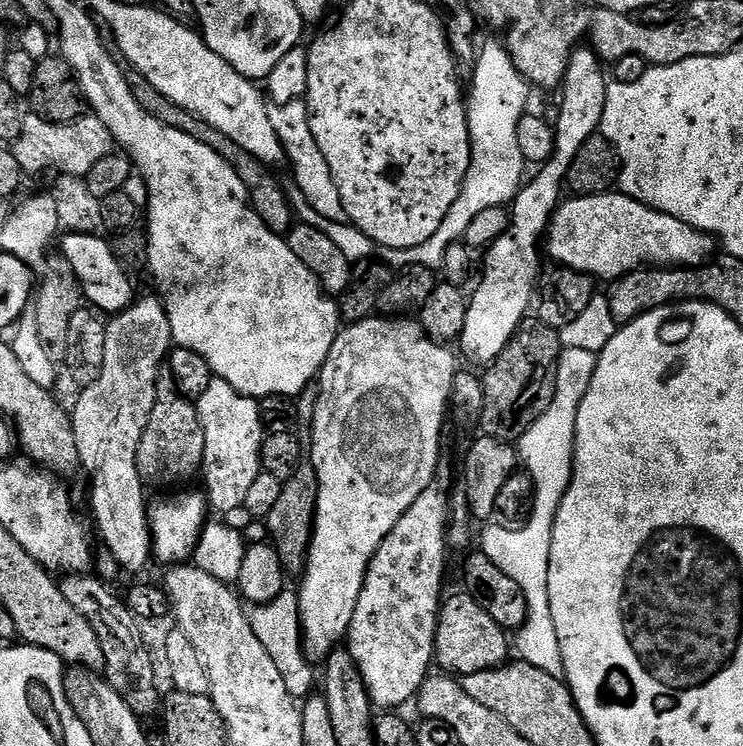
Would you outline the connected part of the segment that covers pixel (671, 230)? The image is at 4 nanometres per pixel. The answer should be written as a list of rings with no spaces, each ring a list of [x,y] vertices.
[[[619,190],[599,192],[593,196],[579,194],[565,199],[546,233],[546,252],[561,268],[569,268],[597,281],[611,282],[636,272],[642,266],[679,266],[696,268],[713,259],[713,237],[670,218]]]

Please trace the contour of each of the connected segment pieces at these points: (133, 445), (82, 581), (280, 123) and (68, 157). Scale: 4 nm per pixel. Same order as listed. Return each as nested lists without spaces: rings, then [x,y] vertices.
[[[136,298],[132,304],[129,305],[124,312],[115,313],[107,321],[106,324],[106,350],[102,358],[102,370],[96,375],[95,380],[87,385],[88,388],[76,400],[76,405],[70,408],[70,415],[72,418],[72,429],[74,430],[74,442],[78,446],[78,458],[82,465],[83,471],[88,471],[88,476],[92,479],[92,516],[96,519],[96,528],[100,531],[100,540],[104,543],[103,547],[108,553],[116,559],[117,565],[121,569],[124,568],[128,572],[140,572],[148,564],[148,556],[153,555],[152,551],[152,529],[148,522],[149,505],[144,504],[144,492],[146,493],[146,486],[140,480],[138,474],[138,442],[142,442],[142,434],[146,430],[146,422],[150,422],[150,410],[154,410],[154,402],[156,401],[156,380],[160,377],[162,365],[167,361],[170,355],[170,349],[173,347],[172,331],[170,330],[170,322],[168,315],[164,309],[164,305],[160,303],[159,299],[151,298],[152,300],[141,300]]]
[[[67,573],[61,577],[59,586],[66,602],[70,602],[74,610],[86,618],[98,638],[104,660],[102,670],[107,683],[120,693],[130,710],[141,720],[147,720],[155,713],[157,715],[162,706],[162,696],[154,685],[153,669],[144,643],[133,623],[124,618],[121,599],[119,602],[117,596],[108,590],[109,585],[94,574]]]
[[[295,100],[289,104],[278,104],[268,109],[270,126],[274,126],[274,134],[278,136],[282,146],[287,163],[292,163],[291,175],[294,177],[298,186],[302,188],[302,193],[306,194],[306,199],[310,206],[322,214],[323,218],[330,220],[343,221],[345,219],[342,198],[338,194],[338,186],[334,186],[334,178],[330,166],[326,166],[326,158],[322,158],[322,150],[318,150],[318,142],[314,142],[314,134],[310,134],[310,118],[308,117],[308,106],[304,100]]]
[[[28,114],[20,121],[20,136],[11,145],[18,158],[18,166],[29,177],[43,172],[84,178],[92,166],[114,152],[114,141],[104,123],[97,116],[85,114],[73,124],[52,124],[35,114]]]

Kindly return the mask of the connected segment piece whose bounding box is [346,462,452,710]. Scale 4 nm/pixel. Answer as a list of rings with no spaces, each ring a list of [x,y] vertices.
[[[442,462],[436,468],[436,479],[430,482],[430,486],[426,486],[426,490],[422,490],[422,494],[418,494],[418,498],[414,502],[414,506],[410,506],[410,510],[406,510],[406,514],[402,514],[402,518],[398,518],[398,522],[394,526],[394,530],[390,530],[390,534],[386,534],[386,538],[382,542],[382,546],[378,546],[378,550],[372,556],[371,562],[366,570],[366,578],[362,586],[362,594],[358,594],[358,606],[354,610],[354,618],[348,627],[346,637],[346,647],[348,653],[354,658],[354,662],[358,666],[360,676],[364,680],[364,685],[368,691],[373,705],[380,710],[400,710],[407,700],[415,701],[417,699],[420,687],[423,686],[425,680],[430,675],[430,669],[434,664],[434,653],[436,650],[436,620],[440,617],[440,605],[442,603],[442,595],[440,591],[444,588],[444,563],[448,560],[450,549],[446,543],[448,534],[448,522],[450,519],[450,487],[444,480],[450,479],[452,476],[452,468],[448,462]]]

